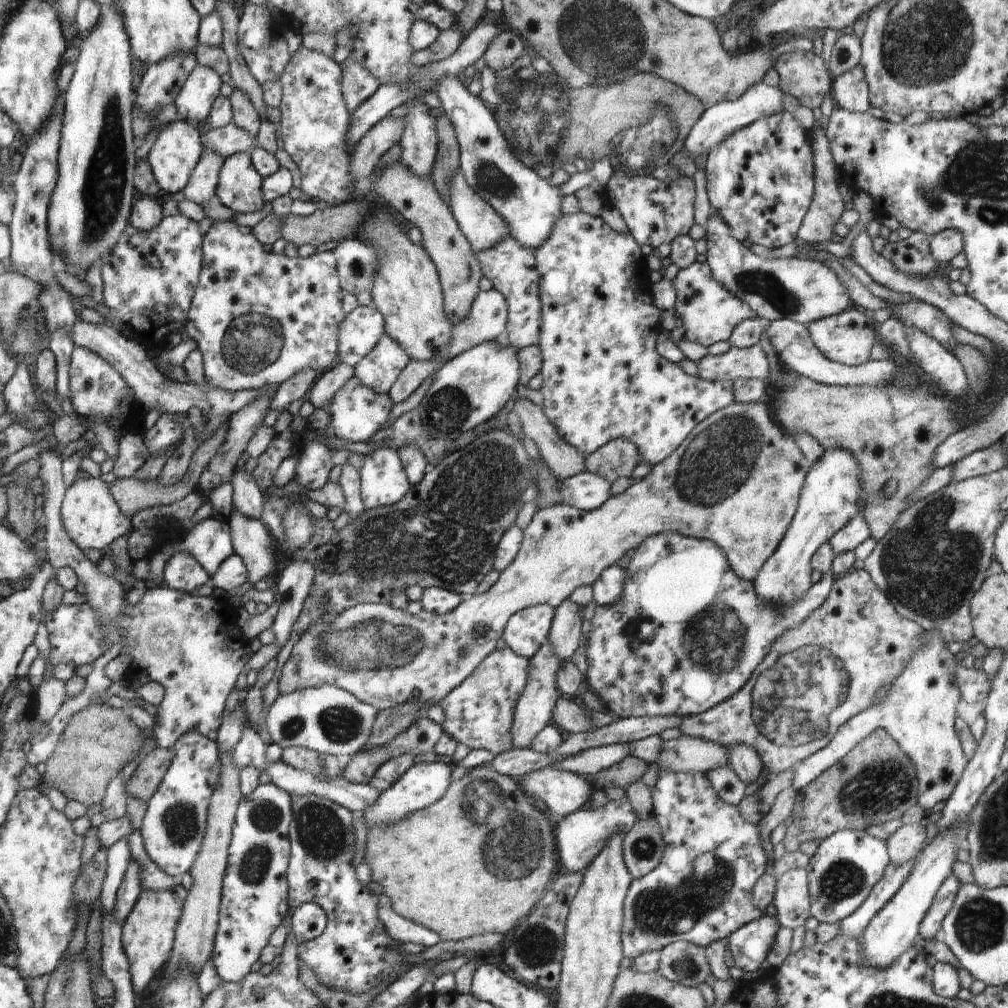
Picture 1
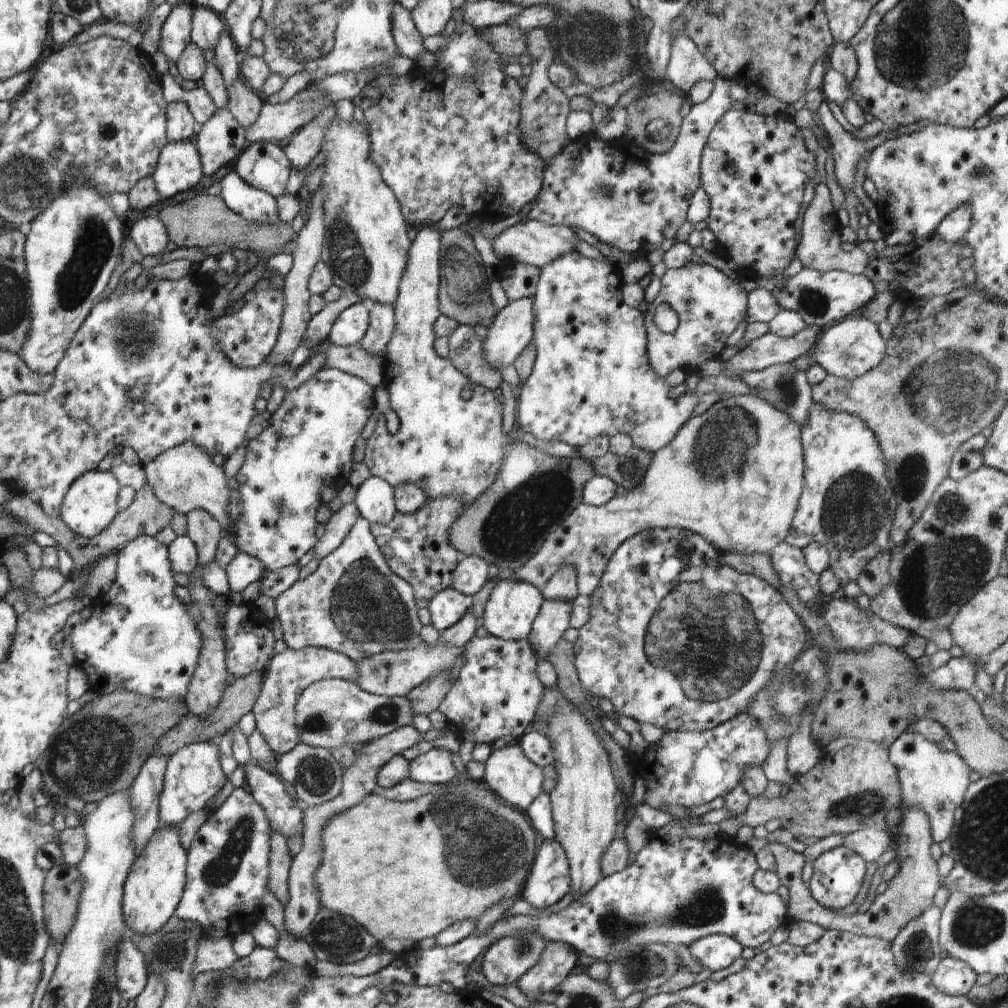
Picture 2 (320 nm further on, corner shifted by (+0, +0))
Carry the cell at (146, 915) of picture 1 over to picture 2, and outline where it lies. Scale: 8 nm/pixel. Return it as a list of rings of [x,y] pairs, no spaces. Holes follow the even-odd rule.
[[[160,825],[136,858],[136,865],[124,884],[124,917],[130,932],[152,934],[172,921],[186,878],[187,852],[180,843],[178,833],[178,827]]]

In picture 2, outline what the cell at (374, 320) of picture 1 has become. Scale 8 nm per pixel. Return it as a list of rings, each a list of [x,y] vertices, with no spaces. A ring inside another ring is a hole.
[[[358,302],[345,308],[335,320],[329,332],[329,342],[333,345],[350,346],[358,344],[369,328],[369,304]]]

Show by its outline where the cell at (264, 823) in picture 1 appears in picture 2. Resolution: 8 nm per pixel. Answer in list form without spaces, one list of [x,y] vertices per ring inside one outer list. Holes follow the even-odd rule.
[[[245,787],[234,789],[219,808],[208,810],[206,821],[198,828],[186,850],[184,890],[174,911],[174,919],[198,922],[206,939],[226,937],[233,942],[240,932],[250,930],[263,911],[260,910],[260,898],[266,892],[266,876],[269,876],[272,830],[265,809]]]

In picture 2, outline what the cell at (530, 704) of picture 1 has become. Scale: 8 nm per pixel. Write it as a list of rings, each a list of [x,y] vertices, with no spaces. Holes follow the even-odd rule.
[[[544,600],[540,613],[533,622],[532,632],[526,638],[533,645],[537,658],[545,658],[553,646],[560,642],[564,631],[570,627],[572,612],[571,600]]]

